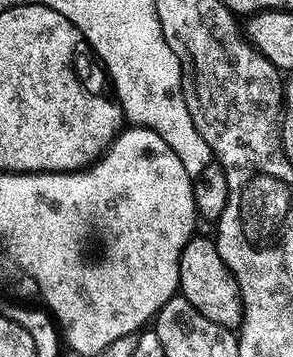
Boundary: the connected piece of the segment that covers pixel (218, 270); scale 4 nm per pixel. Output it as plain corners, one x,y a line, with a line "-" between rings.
194,236
183,248
179,260
180,297
185,298
207,316
207,320
215,320
215,324
223,324
228,330
236,331
241,325
243,304
241,289
235,276
227,268
227,264
219,256
217,243
212,237

